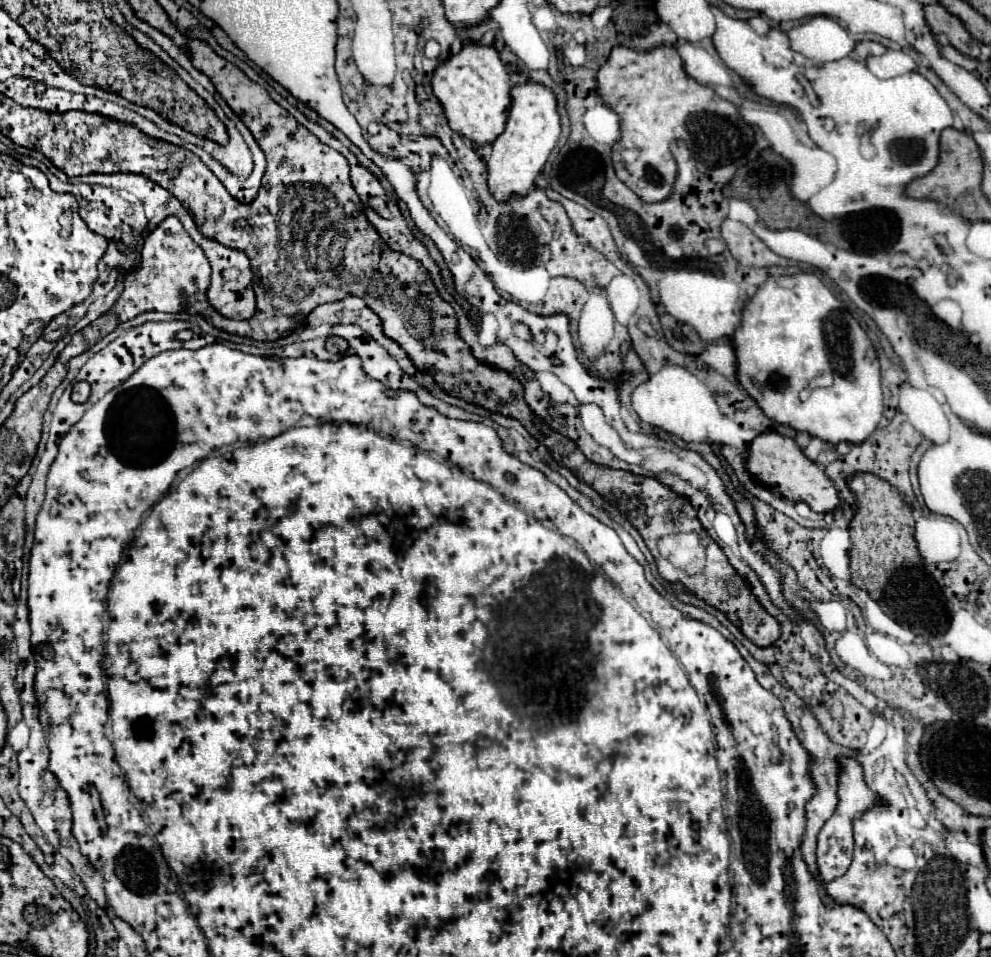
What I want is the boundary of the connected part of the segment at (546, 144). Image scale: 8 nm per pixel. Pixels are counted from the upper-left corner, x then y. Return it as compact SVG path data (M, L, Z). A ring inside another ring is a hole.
M520 83L512 89L512 105L508 109L506 129L492 143L492 157L488 159L488 189L500 203L512 197L526 197L534 179L544 167L560 137L560 117L556 111L556 97L550 89L538 83Z

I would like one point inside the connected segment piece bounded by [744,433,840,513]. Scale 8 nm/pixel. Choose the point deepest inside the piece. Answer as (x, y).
(775, 461)

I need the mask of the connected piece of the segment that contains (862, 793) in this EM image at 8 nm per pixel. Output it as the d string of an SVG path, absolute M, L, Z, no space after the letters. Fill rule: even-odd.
M842 759L842 775L838 779L838 809L834 813L834 819L844 819L844 825L850 825L852 831L852 819L870 809L878 797L866 787L862 779L862 769L854 759Z

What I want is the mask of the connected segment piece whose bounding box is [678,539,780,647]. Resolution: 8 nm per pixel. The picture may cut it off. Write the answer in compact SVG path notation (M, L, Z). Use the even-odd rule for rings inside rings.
M708 539L706 543L706 575L696 575L696 577L688 577L688 575L680 575L680 579L686 587L694 589L698 593L698 599L706 601L708 605L712 605L714 609L722 611L740 631L744 637L748 637L754 645L758 647L770 647L778 641L780 637L780 623L776 619L772 619L756 601L756 597L750 593L750 587L746 585L746 581L742 581L742 577L738 577L738 573L732 569L732 565L728 563L726 555L722 553L722 549Z

